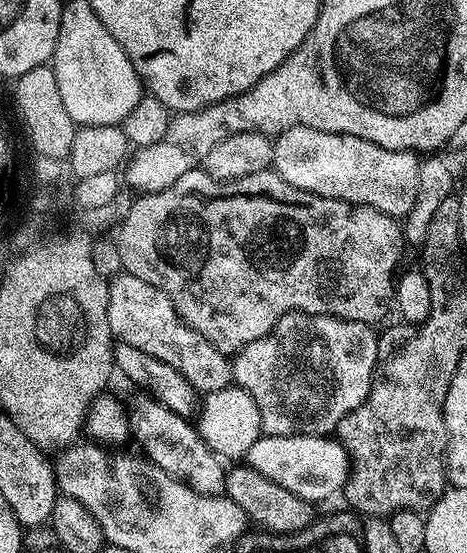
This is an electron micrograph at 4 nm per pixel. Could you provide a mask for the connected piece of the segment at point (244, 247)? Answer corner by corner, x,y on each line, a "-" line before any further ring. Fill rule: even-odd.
197,168
197,169
194,169
194,170
191,170
191,171
190,171
190,172
186,172
186,176
182,176
182,177
180,177
180,178
179,178
179,180
174,180
174,184
170,184
170,188
162,188
162,192
154,192
154,193
153,193
153,194
140,194
140,195
139,195
139,197
137,197
137,198
136,198
136,199
135,199
135,202
134,202
134,204
133,204
133,208
131,208
131,209
130,209
130,214
129,214
129,215
128,215
128,216
126,216
126,218
125,218
125,220
124,220
124,222
122,222
122,223
121,223
121,224
119,224
119,226
118,226
118,232
120,232
120,238
119,238
119,237
118,237
118,247
119,247
119,249
120,249
120,258
121,258
121,267
123,267
123,269
124,269
124,270
125,270
125,271
127,271
127,273
130,273
130,274
133,274
133,275
134,275
134,276
138,276
138,280
146,280
146,284
154,284
154,288
158,288
158,289
159,289
159,290
161,290
161,291
162,291
162,292
166,292
166,296
170,296
170,300
171,300
171,301
172,301
172,303
173,303
173,304
174,304
174,308
175,308
175,309
176,309
176,311
177,311
177,312
178,312
178,316
179,316
179,317
180,317
180,319
182,319
182,321
184,321
184,322
185,322
185,323
186,323
186,325
187,325
187,326
189,326
189,327
190,327
190,328
194,328
194,332
198,332
198,333
199,333
199,334
201,334
201,335
202,335
202,336
206,336
206,340
210,340
210,344
214,344
214,348
218,348
218,349
219,349
219,350
221,350
221,352
222,352
222,353
223,353
223,354
226,354
226,355
229,355
229,356
232,356
232,355
235,355
235,354
236,354
236,353
237,353
237,352
239,352
239,350
241,350
241,349
242,349
242,348
246,348
246,344
254,344
254,340
262,340
262,336
266,336
266,335
267,335
267,334
268,334
268,333
270,333
270,332
271,332
271,330
273,330
273,329
274,329
274,327
276,327
276,325
277,325
277,324
278,324
278,322
279,322
279,321
280,321
280,320
282,320
282,318
283,318
283,317
284,317
284,316
286,316
286,315
287,315
287,314
295,314
295,313
297,313
297,312
299,312
299,313
301,313
301,314
331,314
331,315
332,315
332,317
333,317
333,318
341,318
341,319
342,319
342,320
350,320
350,321
351,321
351,322
367,322
367,323
369,323
369,324
377,324
377,323
376,323
376,322
380,322
380,321
382,321
382,320
383,320
383,318
384,318
384,317
386,317
386,316
387,316
387,314
388,314
388,310
389,310
389,314
390,314
390,307
391,307
391,306
392,306
392,305
393,305
393,302
394,302
394,275
395,275
395,274
396,274
396,273
397,273
397,270
396,270
396,265
398,265
398,264
399,264
399,262
400,262
400,257
402,257
402,256
403,256
403,254
404,254
404,250
405,250
405,251
406,251
406,243
405,243
405,240
404,240
404,232
403,232
403,229
402,229
402,226
401,226
401,223
400,223
400,222
399,222
399,221
397,221
397,219
394,219
394,218
391,218
391,216
390,216
390,215
388,215
388,214
387,214
387,213
386,213
386,212
378,212
378,208
370,208
370,207
369,207
369,206
353,206
353,205
352,205
352,203
350,203
350,202
343,202
343,200
341,200
341,199
340,199
340,198
327,198
327,197
326,197
326,196
318,196
318,195
317,195
317,194
311,194
311,193
310,193
310,192
306,192
306,191
305,191
305,190
303,190
303,189
302,189
302,188
294,188
294,187
293,187
293,186
291,186
291,185
290,185
290,184
286,184
286,180
282,180
282,176
281,176
281,175
280,175
280,174
277,174
277,173
276,173
276,171
275,171
275,169
272,169
272,168
269,168
269,169
266,169
266,170
263,170
263,171
262,171
262,172
254,172
254,176
242,176
242,177
241,177
241,178
235,178
235,179
234,179
234,180
233,180
233,182
223,182
223,181
222,181
222,180
218,180
218,179
217,179
217,178
215,178
215,177
214,177
214,176
210,176
210,175
209,175
209,174
208,174
208,173
207,173
207,172
206,172
206,171
204,171
204,170
203,170
203,169
202,169
202,168

